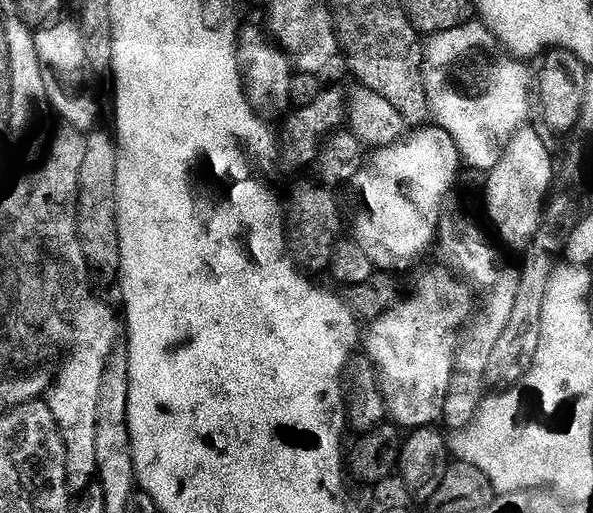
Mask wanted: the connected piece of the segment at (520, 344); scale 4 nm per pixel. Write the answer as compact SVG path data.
M536 259L536 263L528 267L528 279L524 279L524 287L518 287L518 293L514 297L514 309L510 309L510 318L506 321L498 341L494 341L494 346L490 349L490 357L486 357L482 379L492 386L489 388L507 389L519 383L526 373L533 357L534 345L538 341L542 297L549 271L548 259Z

